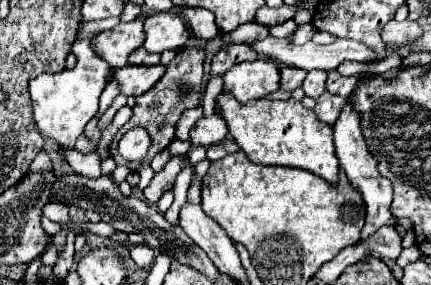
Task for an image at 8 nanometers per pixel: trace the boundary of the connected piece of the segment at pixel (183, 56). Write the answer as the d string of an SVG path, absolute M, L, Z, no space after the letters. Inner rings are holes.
M181 49L177 53L177 57L167 65L165 75L159 79L159 83L155 83L147 93L137 97L137 105L133 107L133 117L115 133L115 137L111 141L111 147L109 147L109 155L115 159L117 165L129 165L129 169L133 173L139 171L139 165L149 165L153 155L161 153L175 139L175 123L177 123L181 111L185 107L195 107L201 101L201 93L203 93L203 51L201 49ZM183 85L191 85L191 89L187 93L181 93ZM137 125L141 125L141 127L145 127L149 131L153 143L151 143L149 153L147 153L147 157L143 161L125 161L117 153L117 143L123 137L125 131L129 131L129 129L133 129Z

